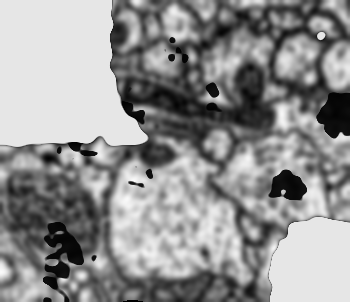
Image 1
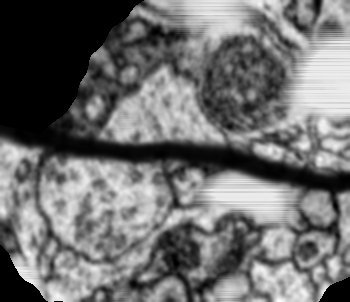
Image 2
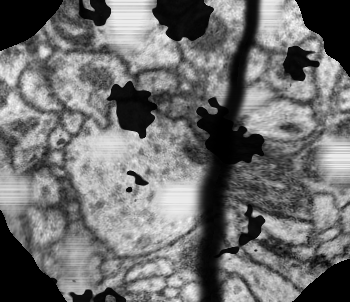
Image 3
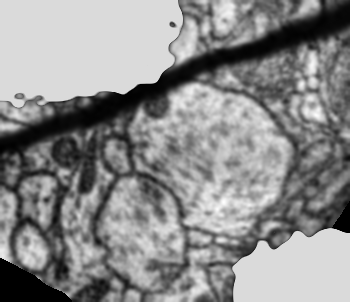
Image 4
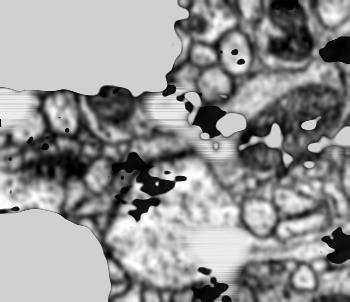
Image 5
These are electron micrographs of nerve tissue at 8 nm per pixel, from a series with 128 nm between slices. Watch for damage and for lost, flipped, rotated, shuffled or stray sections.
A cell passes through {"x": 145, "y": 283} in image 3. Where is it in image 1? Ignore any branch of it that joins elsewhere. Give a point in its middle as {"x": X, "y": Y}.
{"x": 86, "y": 296}

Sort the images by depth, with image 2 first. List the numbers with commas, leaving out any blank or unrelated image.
2, 1, 4, 3, 5

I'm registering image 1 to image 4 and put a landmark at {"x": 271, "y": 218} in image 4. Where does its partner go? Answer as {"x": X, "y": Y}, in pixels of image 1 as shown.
{"x": 200, "y": 284}

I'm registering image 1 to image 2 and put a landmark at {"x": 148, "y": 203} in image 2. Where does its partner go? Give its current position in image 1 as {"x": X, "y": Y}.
{"x": 248, "y": 153}

